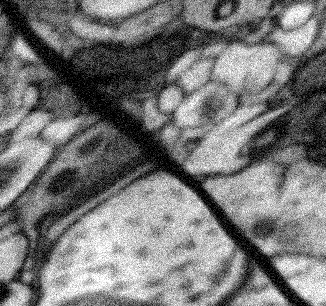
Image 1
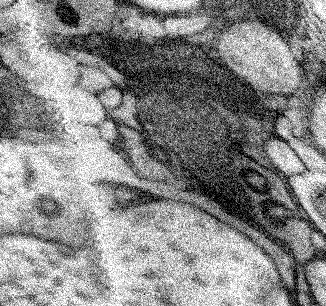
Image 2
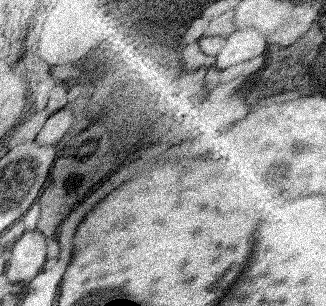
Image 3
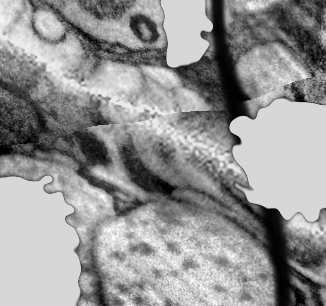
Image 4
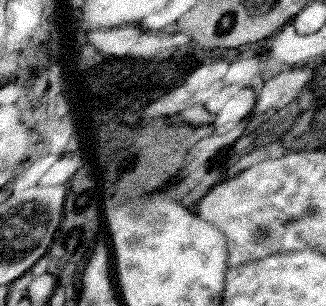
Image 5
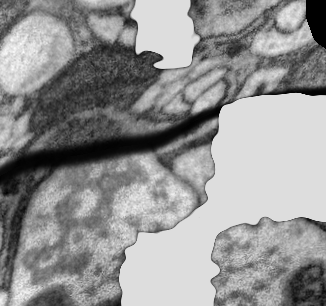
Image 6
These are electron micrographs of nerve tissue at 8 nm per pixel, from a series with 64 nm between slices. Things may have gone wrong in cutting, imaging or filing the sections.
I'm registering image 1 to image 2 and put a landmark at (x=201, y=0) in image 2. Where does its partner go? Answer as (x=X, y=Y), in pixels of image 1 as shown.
(x=79, y=3)

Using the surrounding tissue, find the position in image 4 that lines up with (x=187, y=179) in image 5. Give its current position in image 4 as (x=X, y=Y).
(x=130, y=176)

